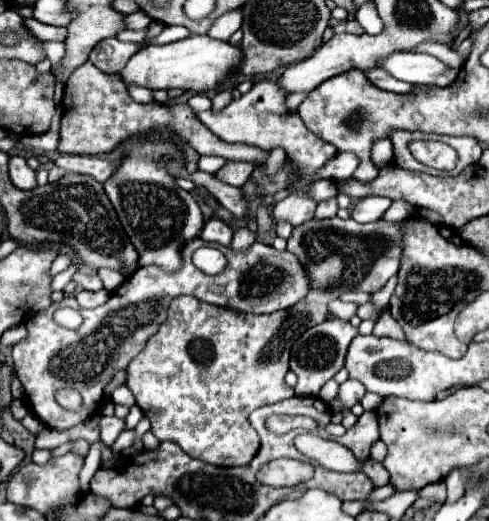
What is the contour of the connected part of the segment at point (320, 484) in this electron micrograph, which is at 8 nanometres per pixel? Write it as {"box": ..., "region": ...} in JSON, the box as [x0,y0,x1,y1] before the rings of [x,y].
{"box":[304,464,374,500],"region":[[[314,464],[314,478],[304,482],[304,488],[320,488],[330,494],[336,494],[340,500],[366,500],[368,494],[374,490],[372,482],[364,472],[330,472]]]}

